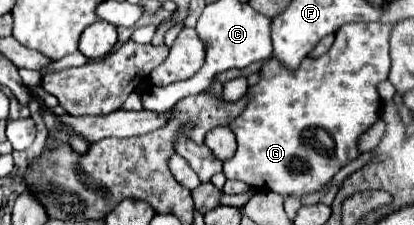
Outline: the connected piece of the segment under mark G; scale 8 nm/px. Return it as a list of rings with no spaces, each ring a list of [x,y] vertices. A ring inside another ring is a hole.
[[[377,21],[377,23],[349,23],[349,25],[343,25],[343,29],[339,29],[337,35],[335,35],[335,43],[333,43],[333,47],[329,49],[329,53],[325,53],[325,55],[319,57],[319,59],[311,59],[311,57],[309,57],[309,59],[303,61],[303,65],[295,71],[295,75],[293,75],[293,71],[285,71],[275,59],[269,59],[269,61],[263,65],[263,69],[261,69],[261,81],[259,81],[257,85],[249,87],[249,105],[245,107],[245,111],[243,111],[237,119],[233,119],[233,121],[229,123],[229,127],[233,129],[235,137],[237,137],[237,151],[235,151],[235,155],[233,155],[231,159],[227,159],[227,161],[223,163],[223,173],[225,173],[225,177],[227,177],[227,179],[243,181],[243,183],[247,183],[247,185],[251,185],[251,187],[259,187],[259,189],[263,189],[263,185],[265,185],[269,191],[275,191],[275,193],[281,193],[281,195],[295,195],[295,197],[299,197],[299,195],[307,195],[307,193],[319,191],[345,163],[349,163],[351,159],[355,159],[355,157],[359,155],[359,151],[357,151],[357,147],[355,147],[357,137],[359,137],[361,133],[365,133],[371,125],[375,125],[377,119],[379,119],[381,97],[379,97],[379,93],[377,93],[377,83],[383,81],[383,79],[387,79],[389,69],[391,69],[391,57],[389,57],[389,37],[391,37],[391,31],[393,31],[393,25],[391,25],[391,23],[379,23],[379,21]],[[317,129],[323,129],[323,131],[331,137],[331,143],[333,143],[333,145],[329,145],[329,147],[321,145],[321,143],[317,141],[317,137],[315,137],[315,131],[317,131]]]

